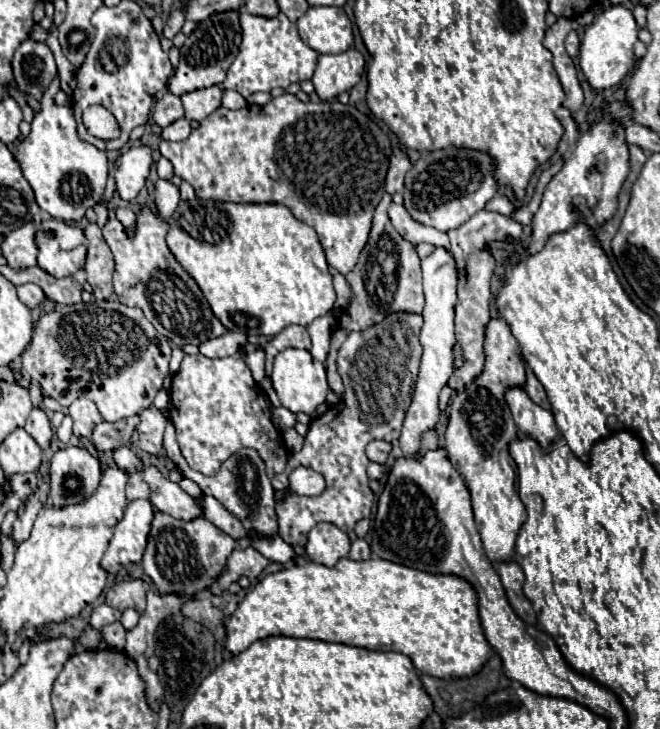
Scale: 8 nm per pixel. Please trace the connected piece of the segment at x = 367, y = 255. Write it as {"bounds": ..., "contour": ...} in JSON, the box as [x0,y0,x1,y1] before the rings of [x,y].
{"bounds":[331,193,425,357],"contour":[[[385,193],[381,203],[375,207],[373,217],[373,229],[369,243],[361,251],[359,263],[351,273],[347,273],[347,281],[353,289],[353,299],[347,309],[347,315],[339,321],[333,337],[331,337],[331,357],[335,357],[341,343],[347,339],[351,331],[363,331],[375,323],[379,323],[383,317],[395,311],[407,311],[407,313],[421,313],[425,305],[423,289],[421,289],[421,267],[419,257],[415,253],[415,245],[405,241],[389,223],[389,209],[391,195]]]}

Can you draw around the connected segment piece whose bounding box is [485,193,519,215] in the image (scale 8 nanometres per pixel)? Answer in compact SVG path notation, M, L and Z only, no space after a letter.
M497 193L497 195L487 203L485 209L489 209L489 211L497 211L497 213L503 213L503 215L511 215L515 209L519 209L519 205L517 205L515 201L511 201L507 195Z

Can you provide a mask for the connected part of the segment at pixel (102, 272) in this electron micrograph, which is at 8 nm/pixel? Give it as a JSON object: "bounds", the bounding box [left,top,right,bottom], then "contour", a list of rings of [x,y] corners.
{"bounds":[85,223,115,299],"contour":[[[87,223],[85,237],[89,241],[87,261],[85,261],[87,281],[93,287],[95,299],[109,299],[113,293],[113,285],[111,285],[113,265],[115,265],[113,253],[109,251],[109,245],[105,243],[101,229],[95,223]]]}

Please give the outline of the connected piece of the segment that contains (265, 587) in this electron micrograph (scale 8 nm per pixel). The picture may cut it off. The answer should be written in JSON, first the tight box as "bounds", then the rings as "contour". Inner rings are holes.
{"bounds":[223,557,491,679],"contour":[[[371,557],[367,561],[339,559],[335,567],[307,561],[303,565],[269,573],[245,595],[237,611],[227,619],[225,631],[223,647],[231,657],[245,651],[251,643],[271,635],[307,637],[373,651],[397,651],[407,655],[417,671],[441,679],[477,673],[491,653],[477,613],[477,595],[465,579],[453,575],[429,575],[381,557]]]}

